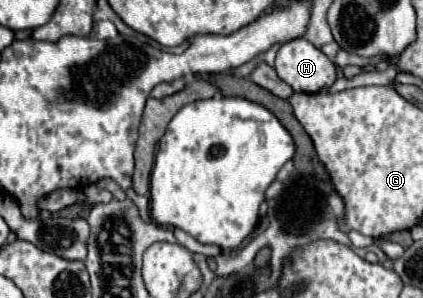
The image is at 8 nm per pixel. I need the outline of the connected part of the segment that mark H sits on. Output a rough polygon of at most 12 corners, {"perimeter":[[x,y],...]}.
{"perimeter":[[304,38],[274,68],[296,92],[328,90],[334,62]]}

